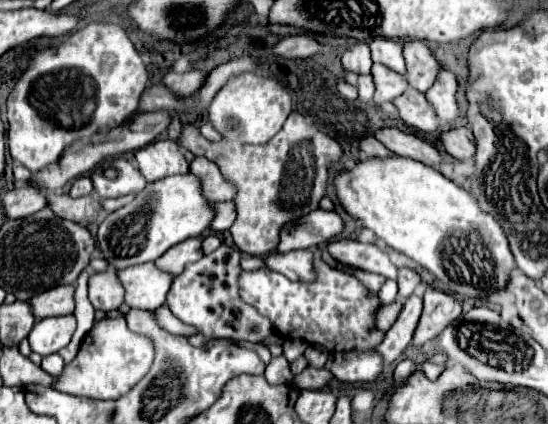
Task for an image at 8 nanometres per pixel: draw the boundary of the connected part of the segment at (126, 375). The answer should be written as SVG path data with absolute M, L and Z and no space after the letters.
M106 317L94 323L74 361L64 365L62 375L56 377L56 381L50 387L78 397L118 399L126 395L130 387L134 387L134 383L142 379L142 375L146 375L146 369L150 369L152 359L154 359L154 345L148 339L134 335L126 327L124 317L116 319Z

